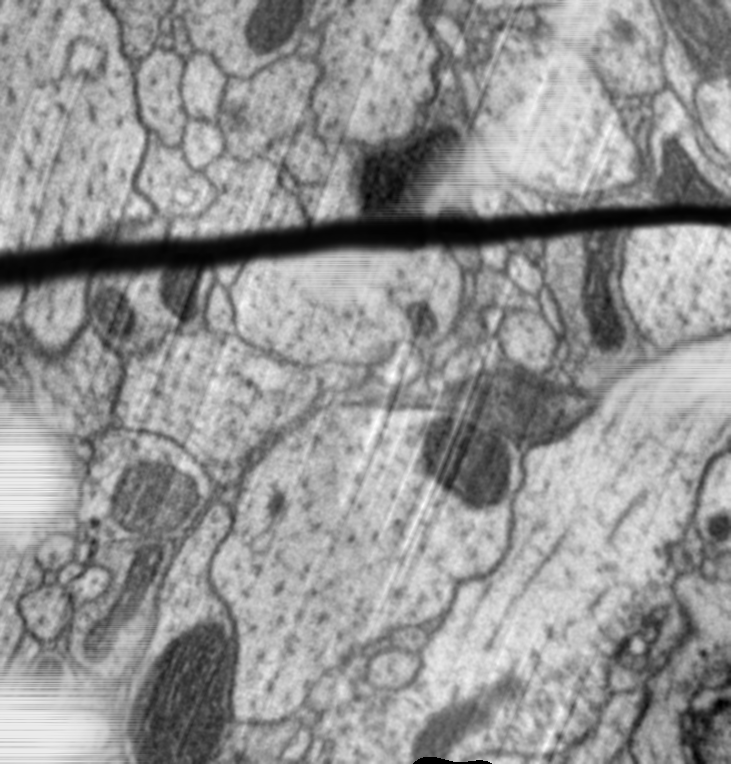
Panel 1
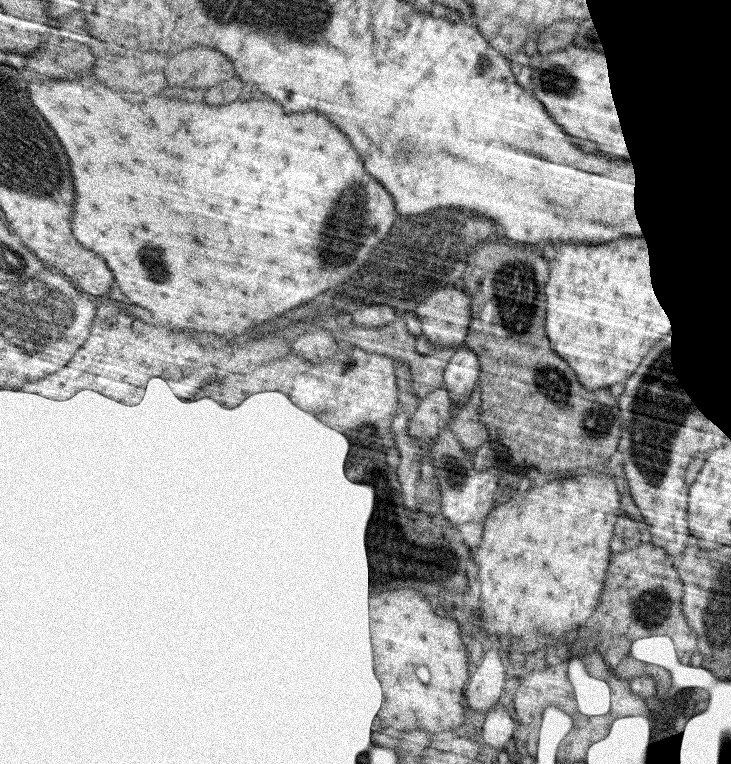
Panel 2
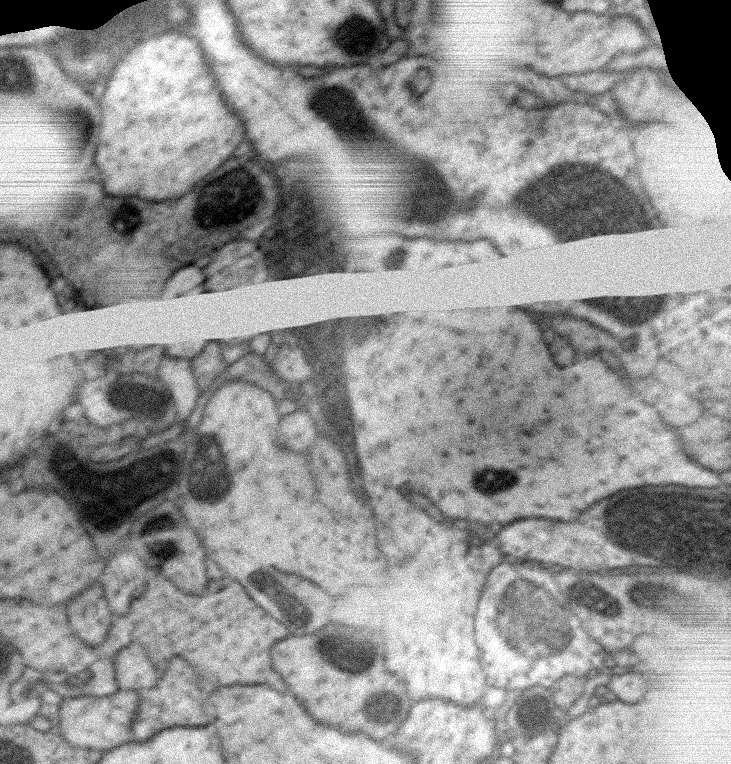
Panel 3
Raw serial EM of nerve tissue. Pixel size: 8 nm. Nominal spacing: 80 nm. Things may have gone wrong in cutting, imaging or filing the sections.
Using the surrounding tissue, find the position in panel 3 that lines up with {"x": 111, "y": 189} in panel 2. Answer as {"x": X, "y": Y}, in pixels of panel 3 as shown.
{"x": 586, "y": 474}

